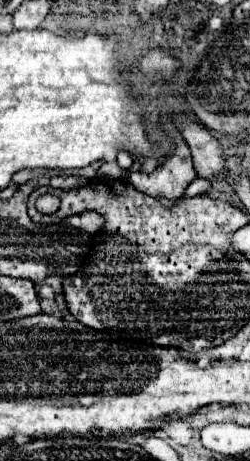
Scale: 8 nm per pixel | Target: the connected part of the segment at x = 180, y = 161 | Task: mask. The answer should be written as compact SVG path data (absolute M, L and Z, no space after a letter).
M162 115L162 125L174 141L174 153L166 155L164 163L154 169L154 173L132 172L130 183L150 197L164 197L174 201L184 195L186 187L198 177L198 173L194 171L190 149L178 135L176 127L166 119L166 115Z

